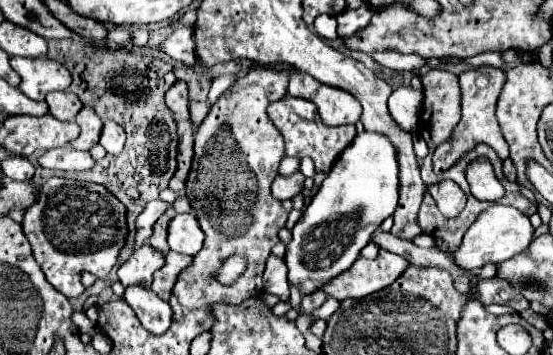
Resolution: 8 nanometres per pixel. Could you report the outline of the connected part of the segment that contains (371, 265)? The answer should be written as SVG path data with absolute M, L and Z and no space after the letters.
M381 249L375 259L359 257L347 271L343 271L343 275L337 275L337 279L325 283L323 291L337 301L367 297L389 287L407 269L407 265L409 263L403 257Z

